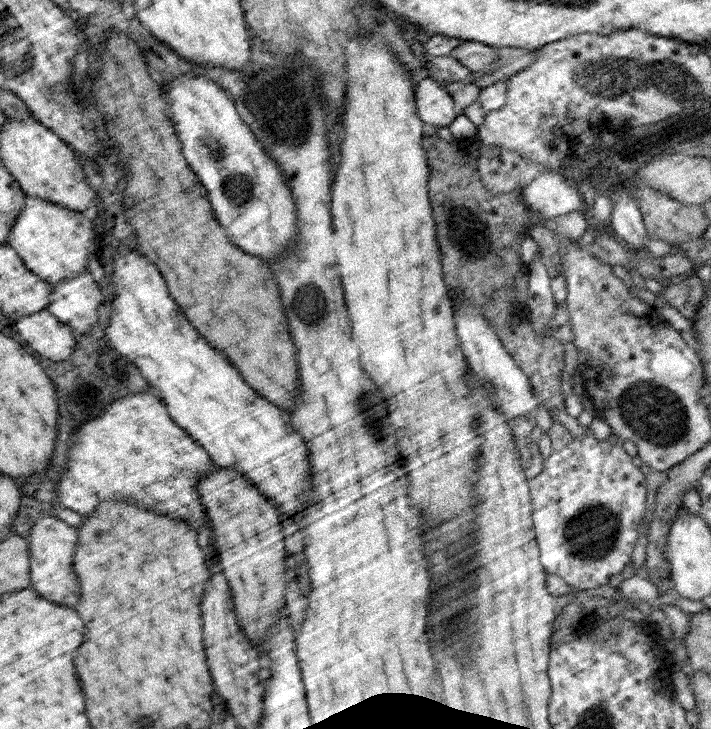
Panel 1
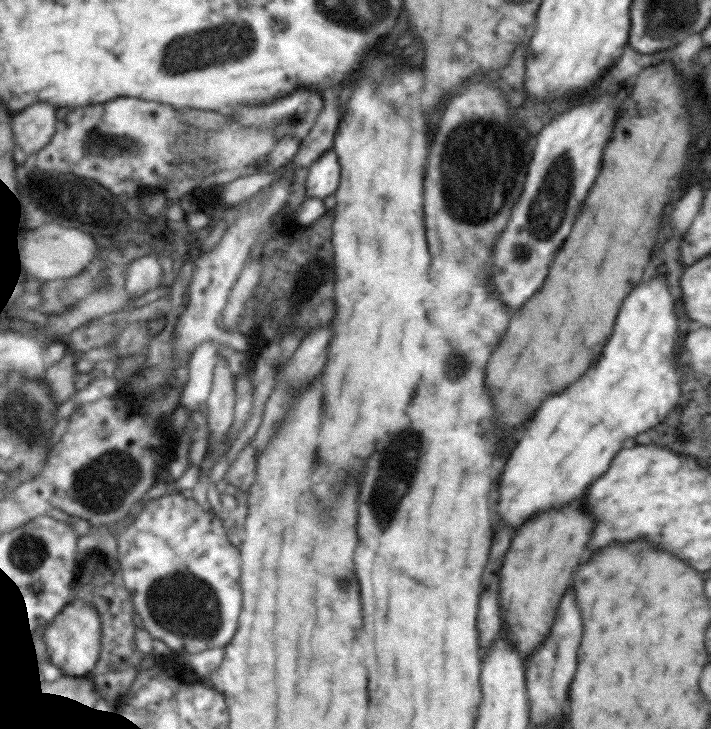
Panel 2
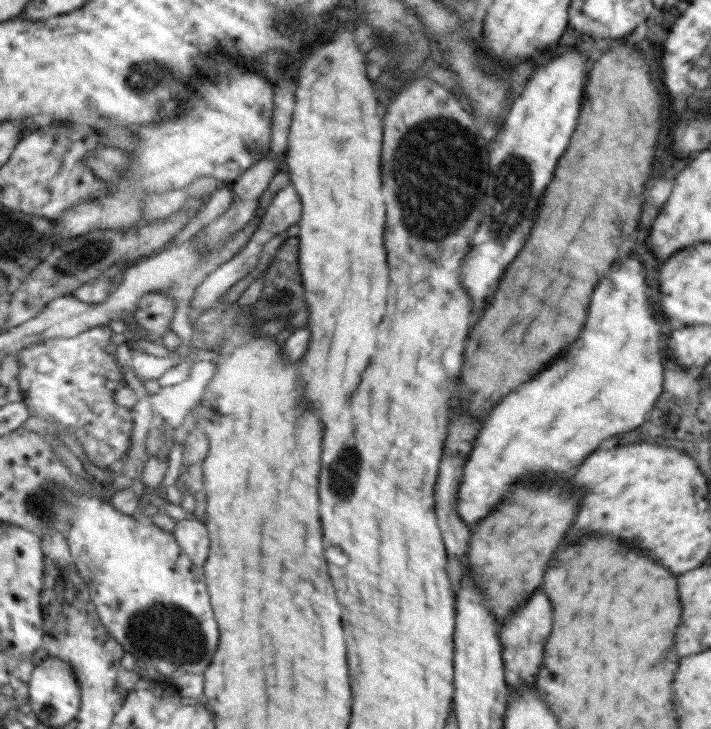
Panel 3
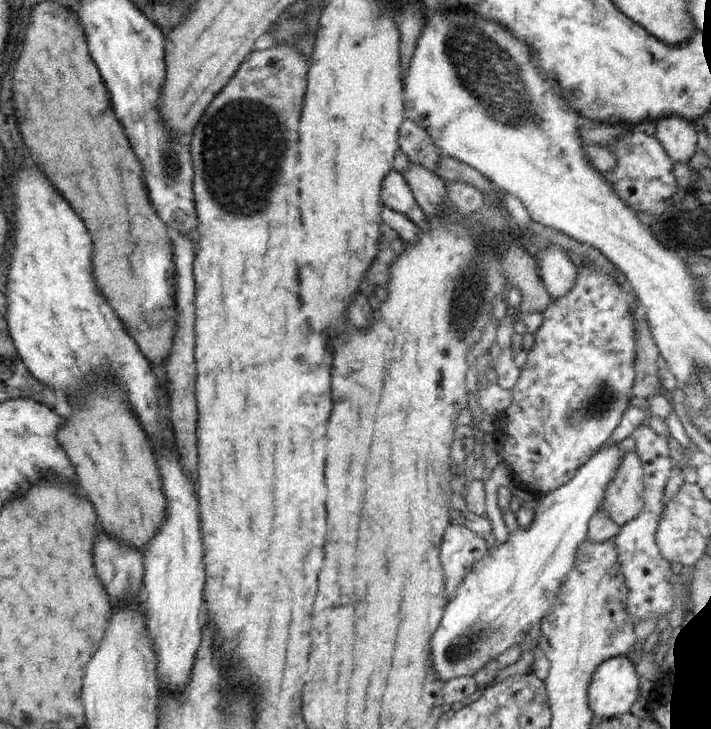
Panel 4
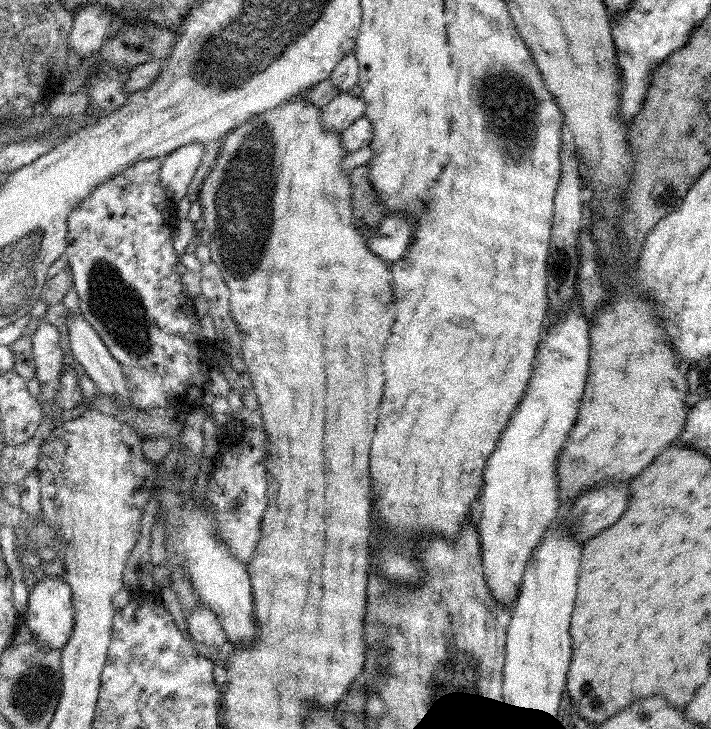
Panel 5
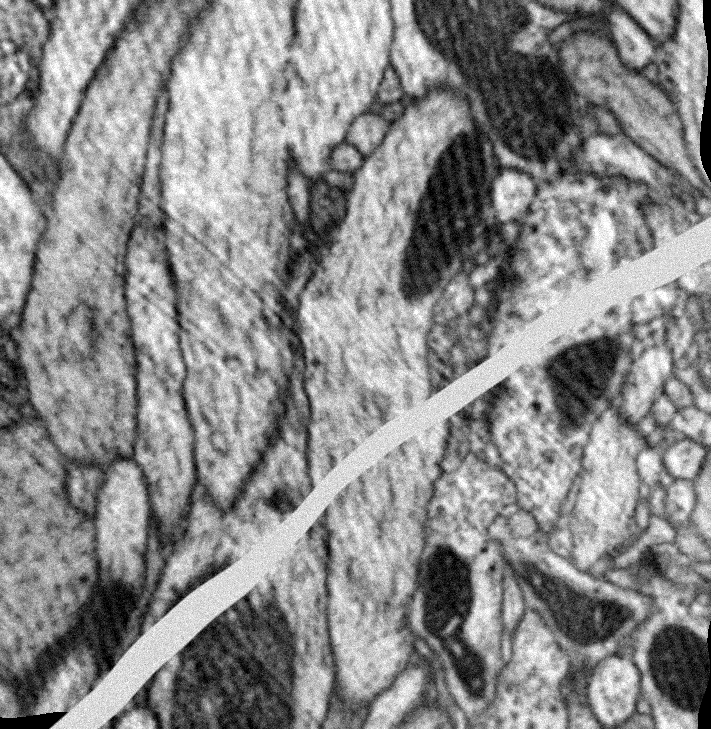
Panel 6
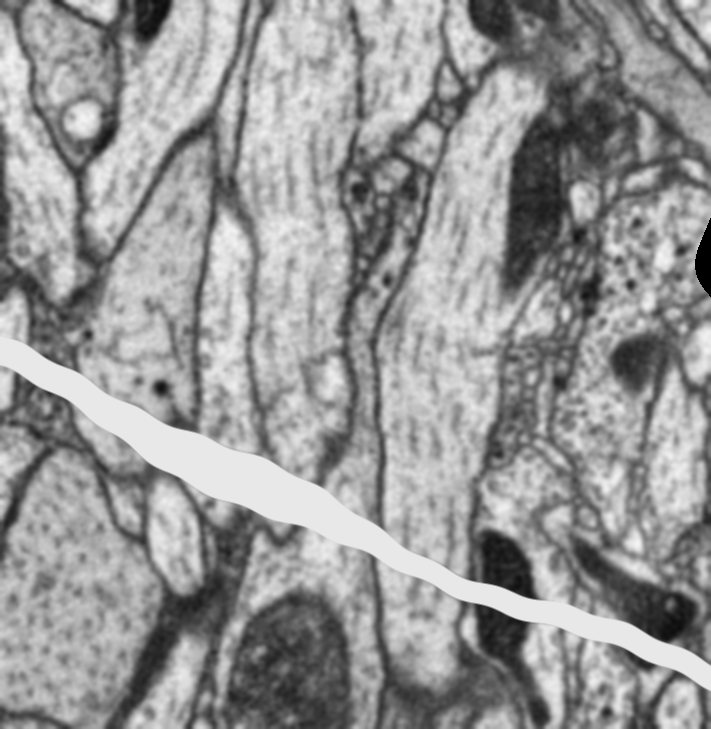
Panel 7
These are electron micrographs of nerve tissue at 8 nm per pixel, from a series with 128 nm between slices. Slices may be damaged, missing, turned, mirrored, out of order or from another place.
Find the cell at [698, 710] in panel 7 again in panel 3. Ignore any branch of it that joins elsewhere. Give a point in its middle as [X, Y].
[53, 692]

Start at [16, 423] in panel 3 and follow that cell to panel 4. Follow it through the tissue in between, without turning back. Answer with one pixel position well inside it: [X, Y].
[648, 576]

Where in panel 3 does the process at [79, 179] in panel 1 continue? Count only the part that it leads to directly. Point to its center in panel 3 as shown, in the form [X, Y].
[705, 195]

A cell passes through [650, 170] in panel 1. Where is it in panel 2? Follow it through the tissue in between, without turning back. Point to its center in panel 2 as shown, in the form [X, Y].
[49, 253]

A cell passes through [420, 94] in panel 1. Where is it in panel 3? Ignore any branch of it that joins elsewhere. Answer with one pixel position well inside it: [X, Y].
[285, 211]

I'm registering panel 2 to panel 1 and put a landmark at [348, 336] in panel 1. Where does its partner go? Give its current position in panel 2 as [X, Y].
[419, 400]

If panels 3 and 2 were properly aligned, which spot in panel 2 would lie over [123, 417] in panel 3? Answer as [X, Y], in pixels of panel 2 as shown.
[182, 401]

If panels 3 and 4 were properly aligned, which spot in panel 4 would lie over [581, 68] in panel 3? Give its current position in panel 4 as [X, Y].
[103, 40]

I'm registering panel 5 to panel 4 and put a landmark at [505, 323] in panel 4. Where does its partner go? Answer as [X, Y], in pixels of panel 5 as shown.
[200, 240]

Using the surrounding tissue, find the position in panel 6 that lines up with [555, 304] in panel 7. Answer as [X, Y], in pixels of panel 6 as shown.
[467, 286]

